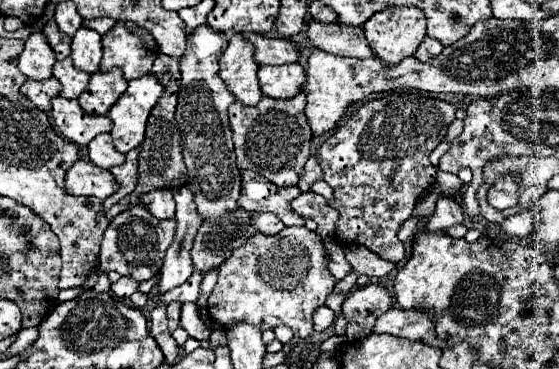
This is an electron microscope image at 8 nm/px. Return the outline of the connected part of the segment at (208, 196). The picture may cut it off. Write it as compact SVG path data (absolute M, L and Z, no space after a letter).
M202 24L188 34L188 46L180 62L182 82L176 106L176 126L180 132L180 148L188 168L188 188L194 194L198 216L202 222L238 212L240 170L236 166L232 128L228 124L228 108L236 100L218 76L218 60L228 46L228 36Z

